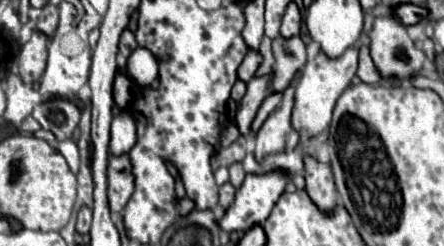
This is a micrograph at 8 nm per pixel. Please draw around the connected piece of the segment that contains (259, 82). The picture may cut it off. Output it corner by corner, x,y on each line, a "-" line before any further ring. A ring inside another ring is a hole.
267,73
261,77
253,77
247,83
247,93
237,109
237,125
243,136
251,133
251,121
255,119
259,105
263,103
263,99
267,97
267,91
271,89
271,81
273,81
273,73

